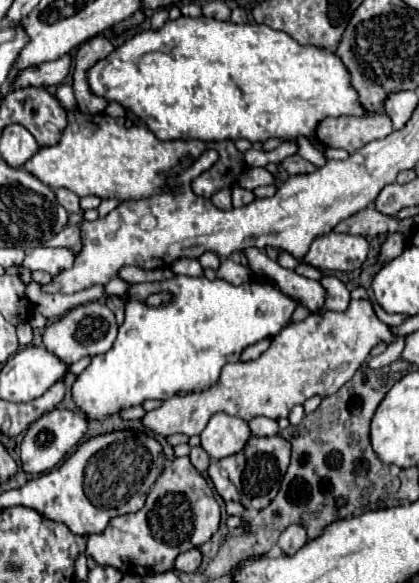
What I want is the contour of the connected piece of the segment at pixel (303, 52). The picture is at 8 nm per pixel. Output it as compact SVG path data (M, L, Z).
M180 16L178 20L168 20L158 30L142 30L142 32L134 34L122 46L114 48L106 58L98 60L86 72L86 80L88 80L90 92L94 96L102 96L108 102L118 102L120 106L130 110L134 116L138 116L154 132L154 136L158 136L158 140L190 140L190 138L196 138L196 140L202 140L202 142L218 142L218 140L246 138L250 142L266 142L268 138L274 138L274 136L284 138L284 140L294 140L298 136L314 138L316 126L322 118L342 116L342 114L350 114L350 116L362 114L358 94L350 86L350 74L348 74L346 66L342 64L342 60L334 52L326 52L326 50L316 48L316 46L302 46L294 38L290 38L288 34L272 30L266 24L234 24L234 22L222 22L222 20L214 20L214 18L206 18L206 16L202 16L202 18Z

